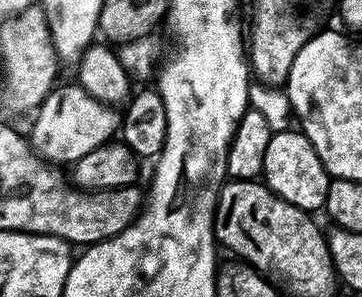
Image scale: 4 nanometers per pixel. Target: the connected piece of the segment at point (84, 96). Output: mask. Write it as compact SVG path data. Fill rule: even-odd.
M79 85L57 86L44 98L34 118L30 134L32 150L52 165L76 164L86 153L109 142L122 123L121 116L111 106L96 100Z

